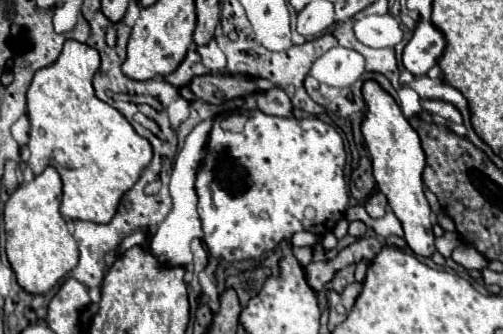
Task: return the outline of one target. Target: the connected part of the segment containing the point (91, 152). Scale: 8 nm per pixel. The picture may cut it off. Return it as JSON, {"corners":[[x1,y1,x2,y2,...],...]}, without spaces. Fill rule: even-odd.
{"corners":[[67,39,59,59,35,71,31,87,27,91,27,117,31,123,29,131,29,165,35,175,39,175,45,167,55,167,63,179,63,203,61,215,71,221,93,221,93,223,109,223,117,213,117,207,125,193,137,183,147,165,151,163,153,151,145,137,137,135,131,123,111,105,103,103,93,93,93,75,99,69,99,55,85,43]]}

